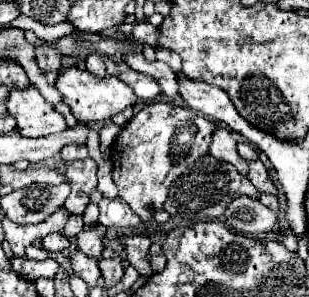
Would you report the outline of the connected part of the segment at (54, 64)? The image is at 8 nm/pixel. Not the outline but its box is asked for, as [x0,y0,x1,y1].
[37,48,61,72]

